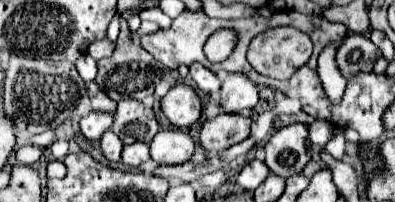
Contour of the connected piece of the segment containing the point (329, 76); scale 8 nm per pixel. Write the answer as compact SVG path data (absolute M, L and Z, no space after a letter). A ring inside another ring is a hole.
M335 42L330 43L320 53L317 66L317 73L319 73L319 79L323 83L325 95L333 103L341 101L346 87L346 80L341 75L335 61L336 52L337 44Z

